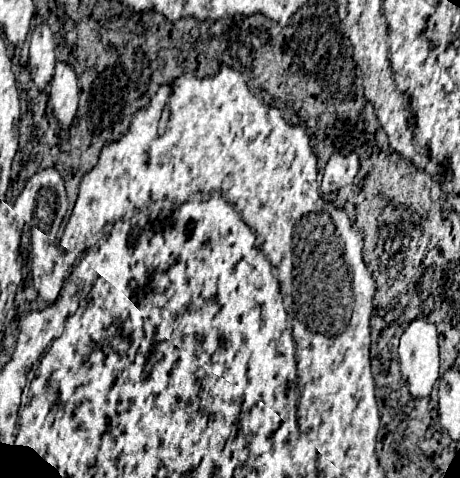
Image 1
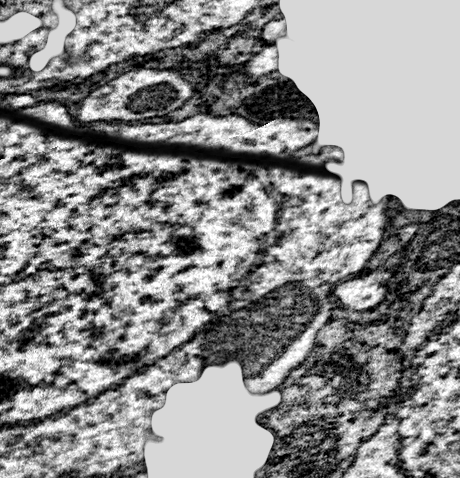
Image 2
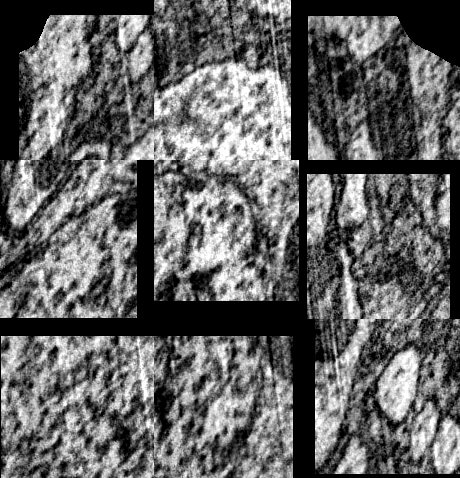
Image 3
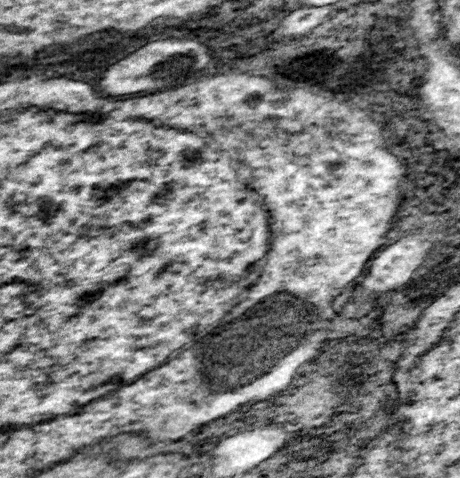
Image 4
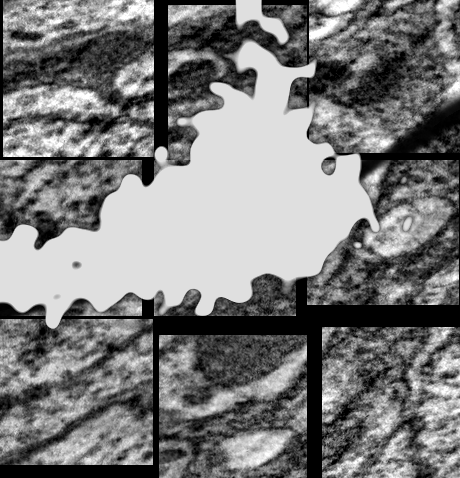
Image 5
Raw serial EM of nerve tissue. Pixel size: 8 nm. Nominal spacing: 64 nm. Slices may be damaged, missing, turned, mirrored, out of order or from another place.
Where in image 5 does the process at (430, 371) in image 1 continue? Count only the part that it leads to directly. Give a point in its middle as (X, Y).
(244, 451)

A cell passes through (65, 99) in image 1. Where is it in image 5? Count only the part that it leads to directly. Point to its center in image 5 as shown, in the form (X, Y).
(317, 27)

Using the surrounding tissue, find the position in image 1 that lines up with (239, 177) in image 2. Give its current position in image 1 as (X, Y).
(180, 216)

